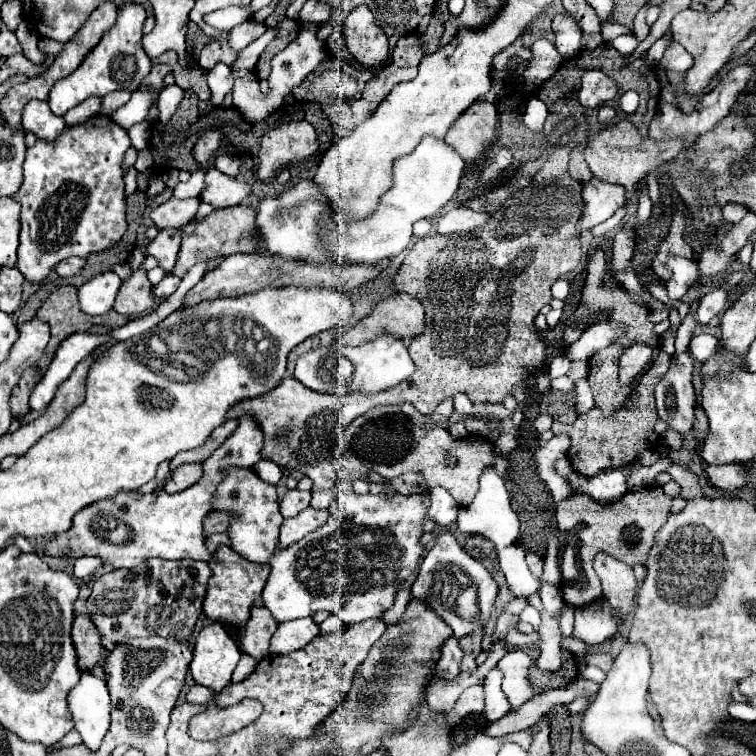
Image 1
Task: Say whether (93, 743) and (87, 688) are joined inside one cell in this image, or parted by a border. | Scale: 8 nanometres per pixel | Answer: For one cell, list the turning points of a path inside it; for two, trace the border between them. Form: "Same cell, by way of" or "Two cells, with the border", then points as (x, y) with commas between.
Same cell, by way of (91, 736)

